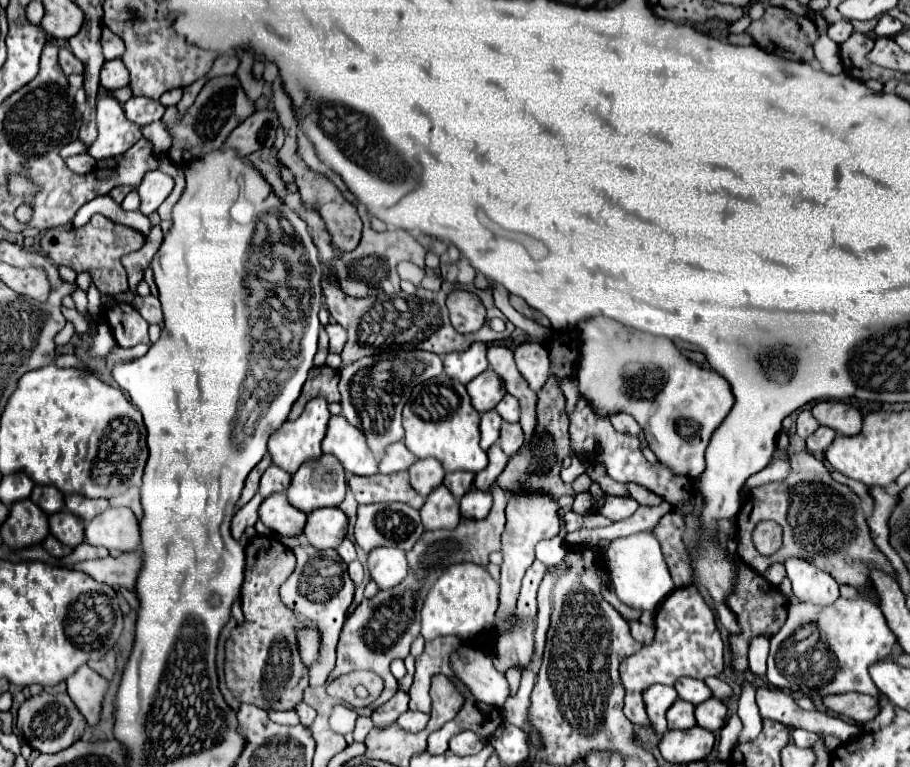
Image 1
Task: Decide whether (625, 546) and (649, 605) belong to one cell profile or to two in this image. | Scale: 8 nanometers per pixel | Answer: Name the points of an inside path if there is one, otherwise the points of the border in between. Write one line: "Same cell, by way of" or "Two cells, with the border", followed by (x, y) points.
Same cell, by way of (634, 576)

